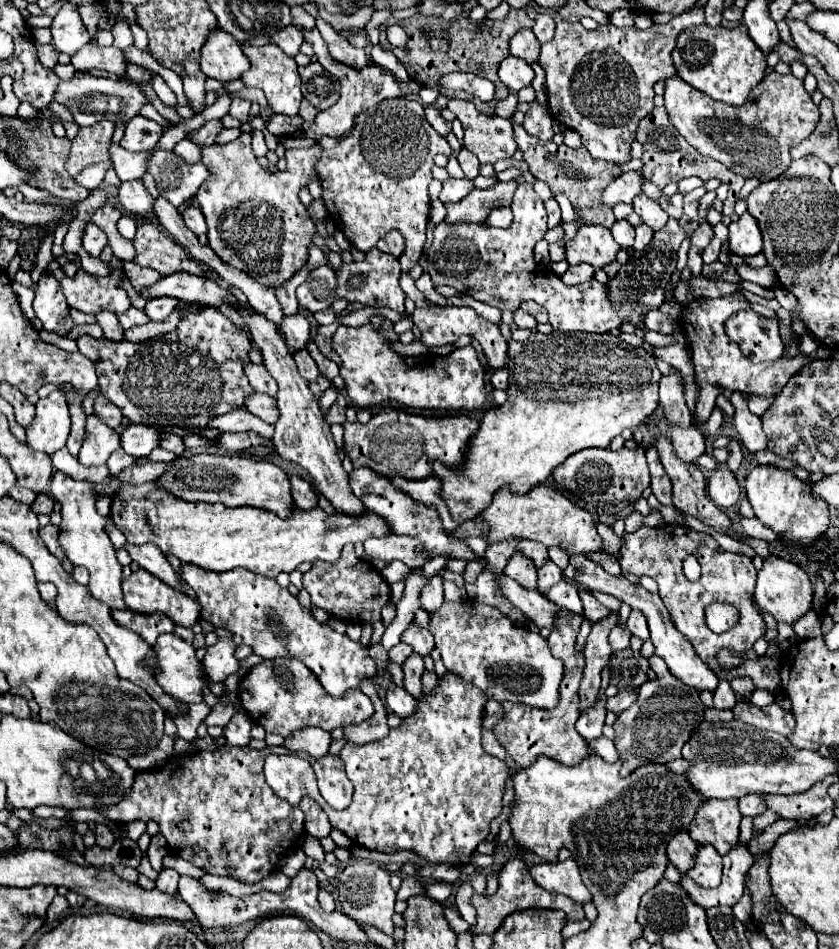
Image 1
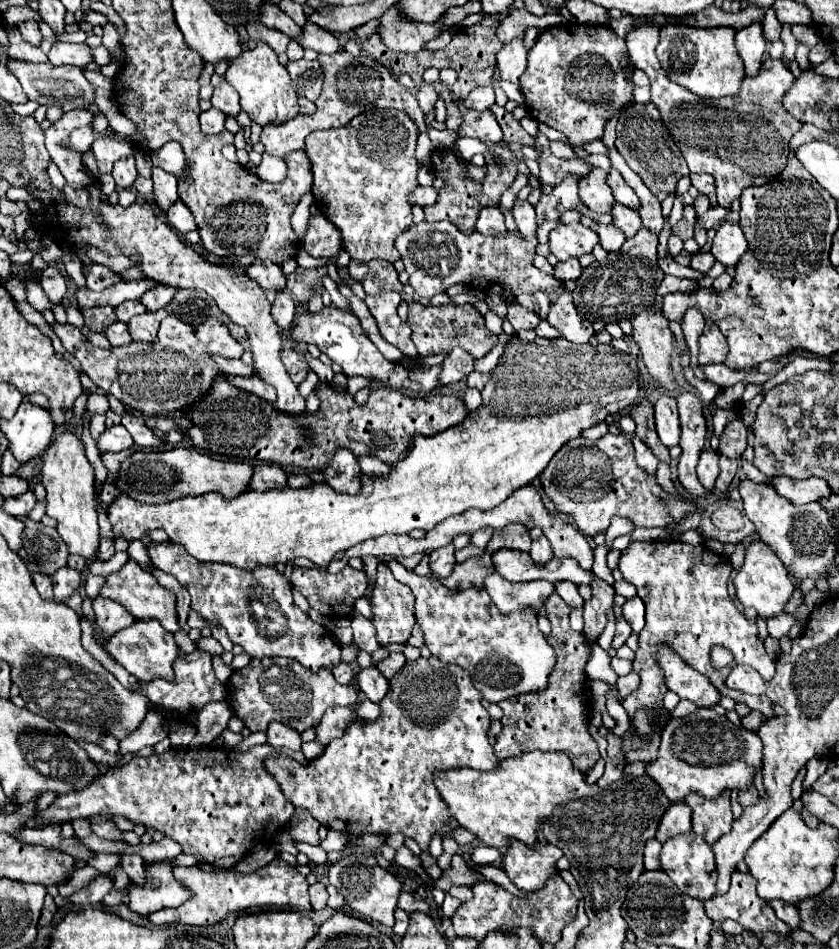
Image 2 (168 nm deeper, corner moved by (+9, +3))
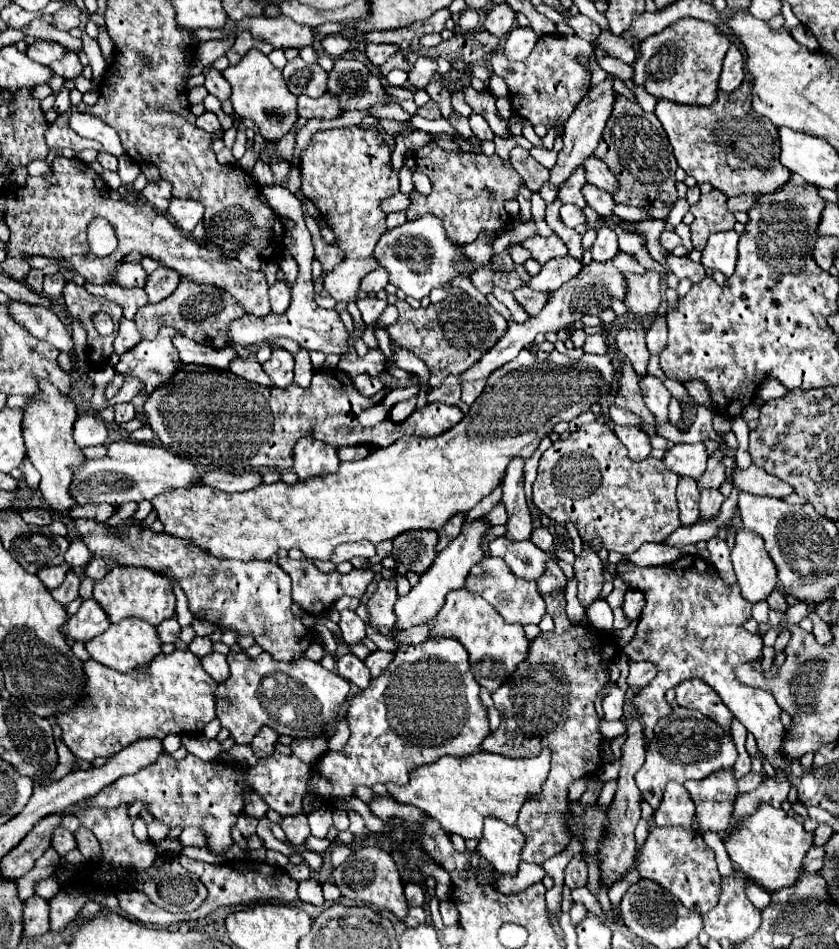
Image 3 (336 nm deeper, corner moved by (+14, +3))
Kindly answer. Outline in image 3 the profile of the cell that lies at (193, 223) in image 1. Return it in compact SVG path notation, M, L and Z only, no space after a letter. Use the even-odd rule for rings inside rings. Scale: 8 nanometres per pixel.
M170 199L170 207L168 207L168 215L172 217L172 221L184 231L190 233L196 223L202 219L204 215L204 207L198 201L192 199Z

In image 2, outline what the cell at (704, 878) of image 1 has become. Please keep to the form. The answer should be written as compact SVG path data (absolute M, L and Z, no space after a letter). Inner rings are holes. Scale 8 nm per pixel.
M687 833L677 835L669 839L661 849L661 869L671 877L671 881L687 895L707 901L715 895L715 881L717 881L717 869L715 869L715 857L711 847L705 843L701 835Z

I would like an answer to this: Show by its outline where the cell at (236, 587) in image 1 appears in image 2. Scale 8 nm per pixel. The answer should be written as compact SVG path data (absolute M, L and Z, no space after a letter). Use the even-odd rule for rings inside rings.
M151 543L147 547L153 565L185 585L191 595L191 609L207 623L225 627L229 639L235 645L241 645L251 657L289 657L311 671L323 667L331 671L341 663L341 647L337 641L323 629L323 625L311 621L309 615L293 603L291 585L275 571L275 567L261 567L253 569L253 573L245 573L245 569L233 565L205 565L195 561L195 557L181 545Z

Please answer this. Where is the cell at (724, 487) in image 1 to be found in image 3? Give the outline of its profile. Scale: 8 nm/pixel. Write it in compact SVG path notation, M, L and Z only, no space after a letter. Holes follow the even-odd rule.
M678 443L664 453L662 461L664 461L666 469L670 469L678 475L700 479L704 469L706 469L708 453L706 453L706 447L702 443L696 443L696 445Z

